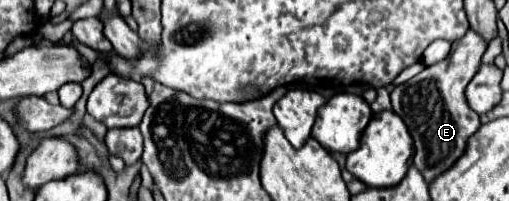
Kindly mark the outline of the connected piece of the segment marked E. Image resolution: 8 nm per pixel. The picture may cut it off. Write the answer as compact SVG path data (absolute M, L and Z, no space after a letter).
M469 29L459 41L451 45L447 65L425 67L423 79L415 75L405 85L401 83L391 91L393 111L405 121L415 143L413 163L427 183L445 173L465 153L467 139L481 127L479 115L465 101L465 87L477 73L485 49L487 43Z

